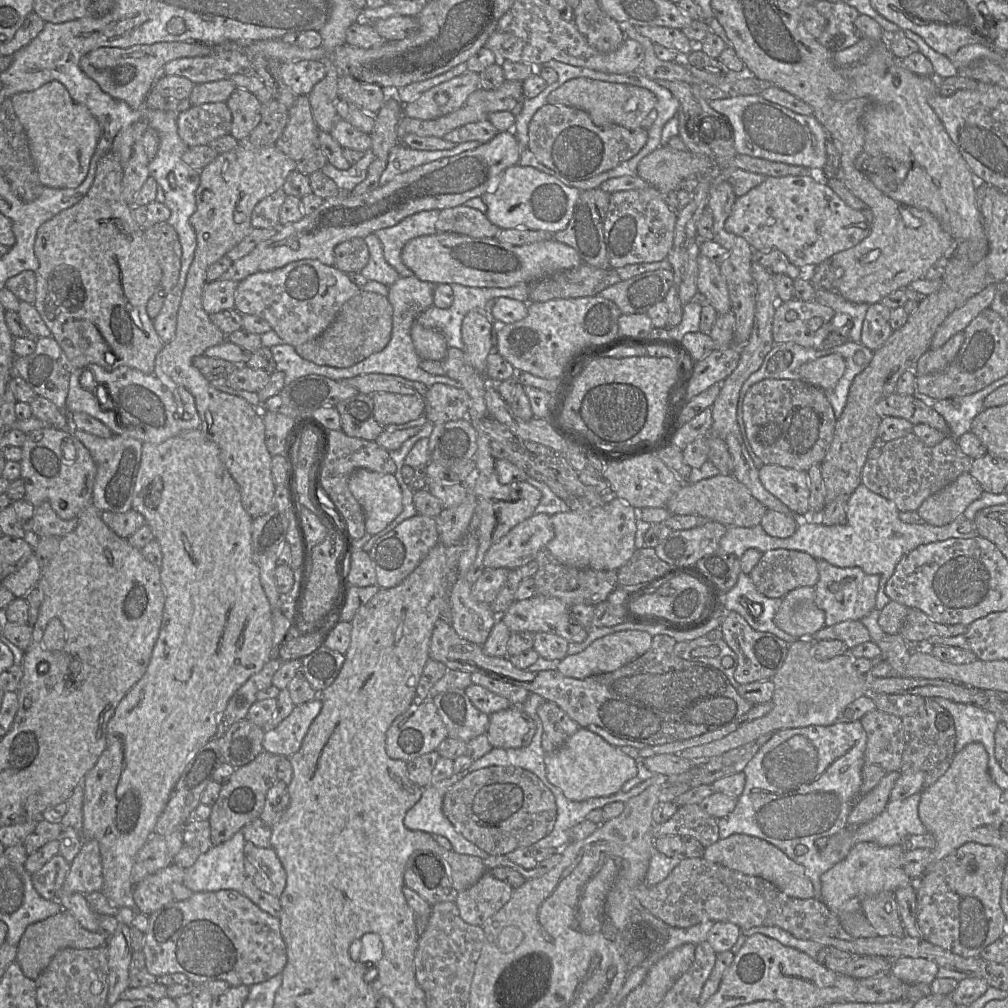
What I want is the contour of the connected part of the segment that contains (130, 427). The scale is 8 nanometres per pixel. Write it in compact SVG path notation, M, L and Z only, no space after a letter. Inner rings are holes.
M96 364L74 368L70 374L69 391L65 410L69 416L83 412L105 424L113 434L133 437L142 443L160 444L183 431L201 427L193 395L183 386L168 389L154 374L144 374L130 367L106 371ZM83 370L90 372L97 385L104 385L113 410L104 410L97 400L97 391L85 389L80 384Z

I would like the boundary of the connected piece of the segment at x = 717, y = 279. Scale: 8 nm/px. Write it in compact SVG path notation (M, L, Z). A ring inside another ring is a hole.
M701 253L697 258L698 292L704 294L717 314L725 314L731 310L731 301L725 279L718 264Z

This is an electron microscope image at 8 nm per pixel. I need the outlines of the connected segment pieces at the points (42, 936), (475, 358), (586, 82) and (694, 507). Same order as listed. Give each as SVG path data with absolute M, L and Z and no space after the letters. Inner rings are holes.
M62 909L49 918L27 926L17 948L16 961L23 974L36 982L58 951L64 948L91 949L106 946L106 944L107 937L105 934L100 931L86 930L69 911Z
M469 311L461 324L466 361L486 376L486 360L492 351L491 323L483 311Z
M578 77L566 81L552 91L547 103L581 109L590 116L596 126L619 125L635 130L642 127L643 120L655 108L656 100L656 96L643 87Z
M716 475L696 483L682 483L680 489L668 500L665 508L671 514L700 515L709 520L720 522L727 527L753 527L759 525L767 508L757 500L733 475Z

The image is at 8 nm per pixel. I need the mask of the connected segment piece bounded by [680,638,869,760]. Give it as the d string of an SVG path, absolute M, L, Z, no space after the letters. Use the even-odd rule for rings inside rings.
M804 638L789 644L783 665L771 679L775 685L771 699L773 708L767 715L741 725L721 739L687 748L680 755L690 760L709 760L769 732L810 725L829 726L838 722L838 718L851 702L869 694L866 675L854 668L854 659L849 652L826 661L817 660L812 655L814 642L811 638Z

